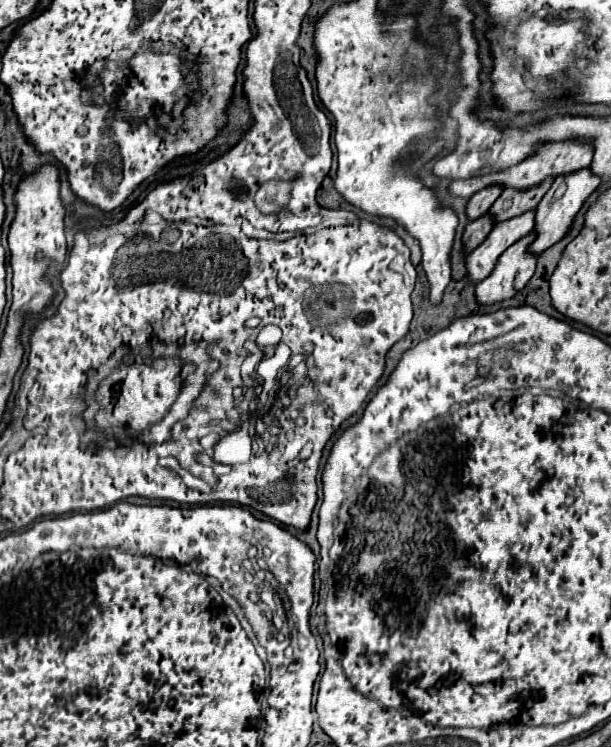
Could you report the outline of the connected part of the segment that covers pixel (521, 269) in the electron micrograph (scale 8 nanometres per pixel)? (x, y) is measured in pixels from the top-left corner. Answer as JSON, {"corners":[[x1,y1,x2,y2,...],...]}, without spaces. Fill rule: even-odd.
{"corners":[[532,231,498,257,494,271,476,285,478,303,490,305,510,299,530,281,536,269,536,255,530,251,534,239,536,235]]}

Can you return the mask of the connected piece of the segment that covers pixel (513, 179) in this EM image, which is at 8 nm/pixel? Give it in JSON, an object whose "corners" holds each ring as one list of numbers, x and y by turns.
{"corners":[[564,139,564,141,544,141,534,145,534,151,522,159,520,163,490,173,490,175,482,175,482,177,470,177,470,179,458,179,450,185,454,195,462,195,462,197,470,197,472,193,476,193,478,189,490,185,490,183,502,183,506,187,516,187,516,189,528,189,530,185,538,185,542,179,550,177,550,175,562,175,562,173,570,173,570,171,578,171,582,167,588,167,592,163,592,155,594,155,594,145,590,143,590,139]]}

